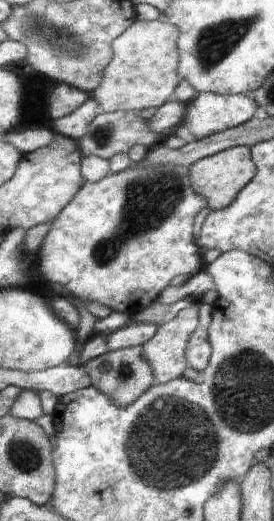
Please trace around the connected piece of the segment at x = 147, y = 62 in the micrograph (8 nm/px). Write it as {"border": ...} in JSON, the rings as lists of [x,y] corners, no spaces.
{"border":[[[136,20],[113,41],[113,58],[105,67],[100,86],[92,92],[103,113],[115,111],[140,112],[159,108],[172,100],[180,76],[180,56],[177,48],[180,30],[162,20]]]}

